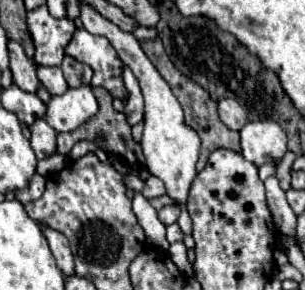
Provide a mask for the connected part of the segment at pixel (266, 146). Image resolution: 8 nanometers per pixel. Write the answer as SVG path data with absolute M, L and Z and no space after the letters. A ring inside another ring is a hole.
M249 121L241 129L241 153L261 167L267 161L281 161L287 151L287 135L275 121Z

